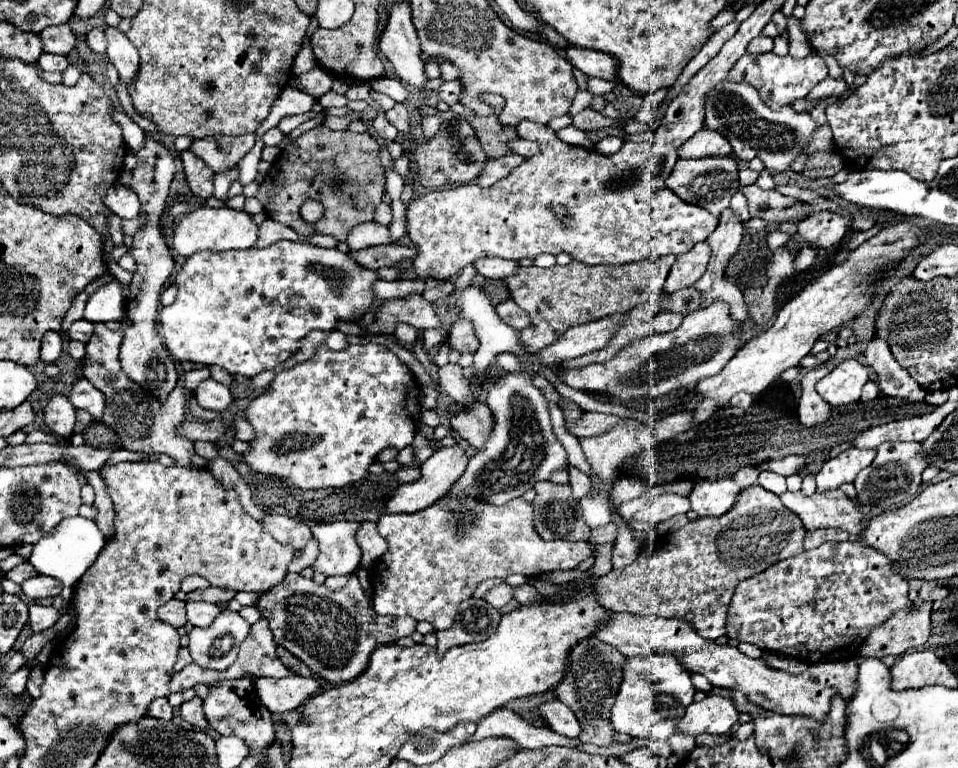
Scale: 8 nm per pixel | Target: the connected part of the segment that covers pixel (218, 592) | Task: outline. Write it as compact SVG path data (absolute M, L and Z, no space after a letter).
M207 588L207 590L195 590L189 596L189 600L203 600L211 604L227 604L231 598L235 598L235 590L223 590L223 588Z

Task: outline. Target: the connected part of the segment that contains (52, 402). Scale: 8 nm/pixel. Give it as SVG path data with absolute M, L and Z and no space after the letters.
M51 396L45 406L45 424L61 438L69 438L75 426L75 406L67 396Z

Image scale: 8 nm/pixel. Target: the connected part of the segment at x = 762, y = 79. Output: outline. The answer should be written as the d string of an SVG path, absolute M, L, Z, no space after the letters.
M773 52L745 54L735 62L735 66L729 70L727 78L731 82L747 82L747 84L751 84L759 92L761 100L767 106L771 106L771 110L779 110L781 106L793 106L793 102L807 98L807 92L813 86L817 86L821 80L827 78L827 64L815 52L805 56L805 58L777 56Z

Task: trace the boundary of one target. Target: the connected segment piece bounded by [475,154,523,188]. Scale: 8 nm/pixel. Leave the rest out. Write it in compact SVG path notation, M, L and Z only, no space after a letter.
M507 154L507 156L501 156L501 158L489 158L489 162L485 162L481 174L477 176L477 184L481 188L489 188L493 186L495 182L499 182L501 178L507 178L509 172L519 166L523 162L523 158L519 158L517 154Z

